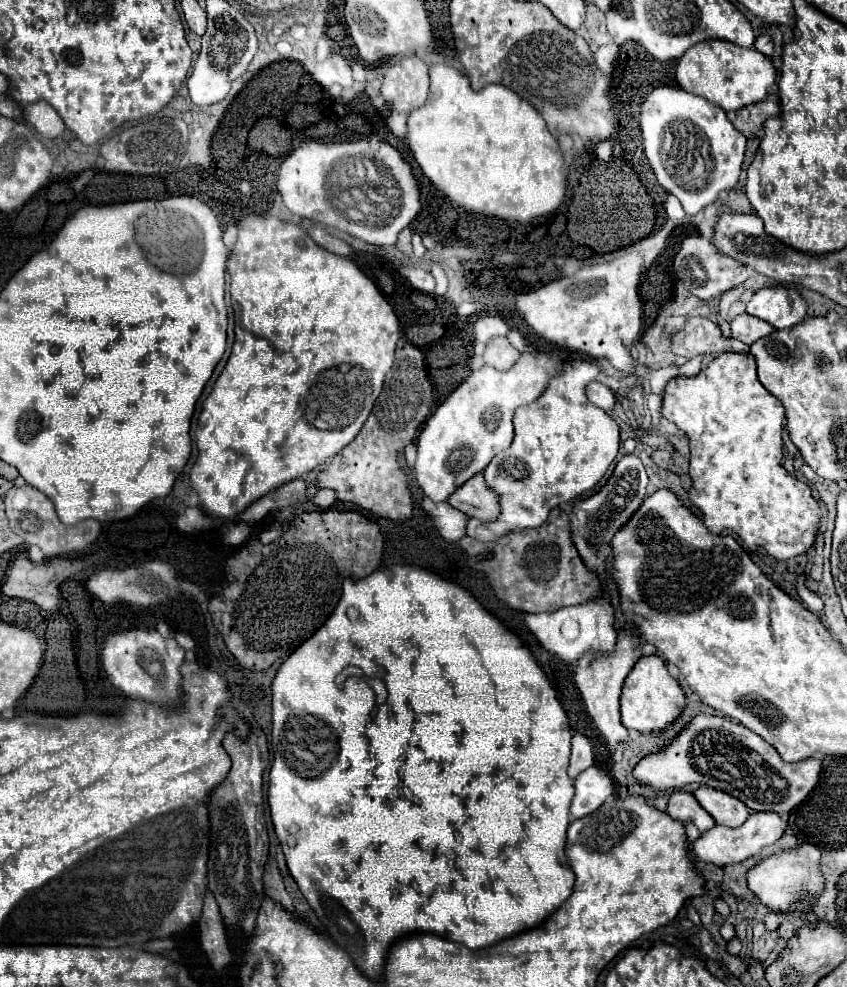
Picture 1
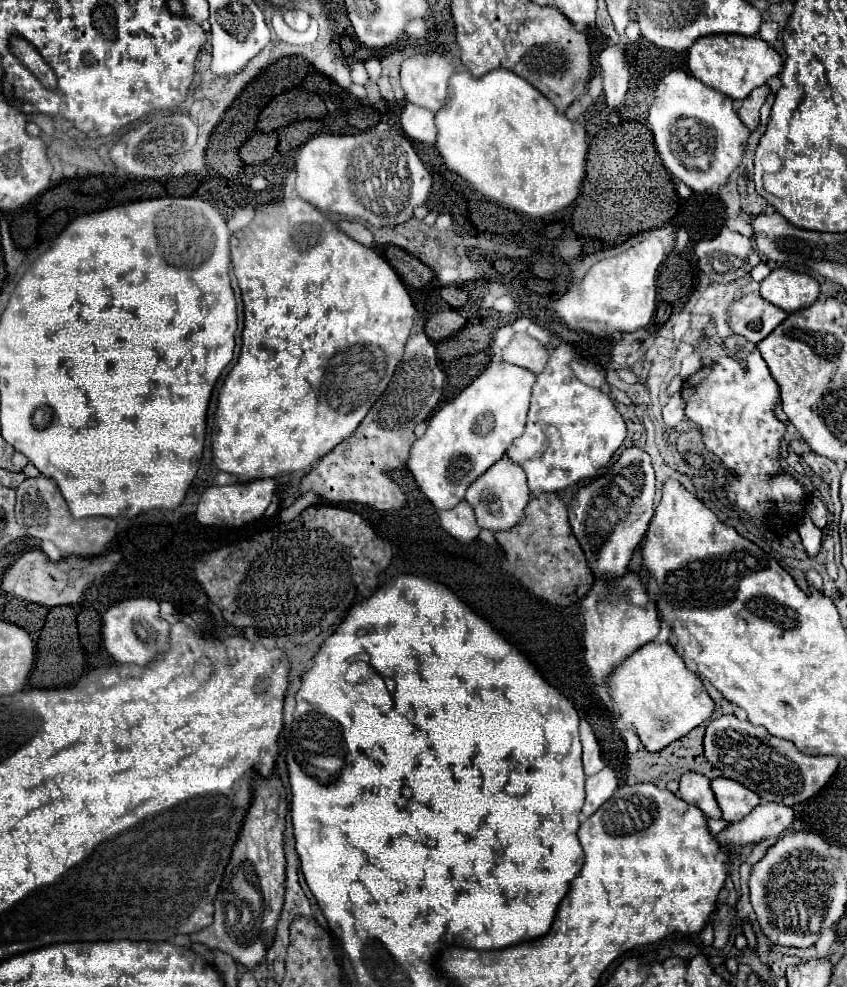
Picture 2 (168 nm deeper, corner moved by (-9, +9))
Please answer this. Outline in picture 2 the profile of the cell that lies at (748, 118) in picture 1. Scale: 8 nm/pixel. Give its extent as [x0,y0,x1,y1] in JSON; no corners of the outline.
[738,84,770,132]

